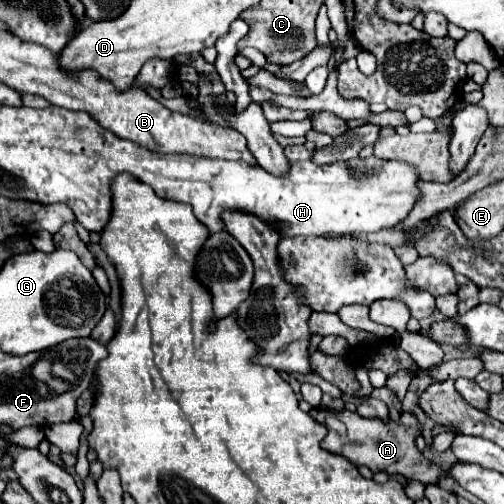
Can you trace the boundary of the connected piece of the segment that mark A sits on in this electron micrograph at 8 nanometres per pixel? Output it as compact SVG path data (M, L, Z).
M341 411L341 413L333 413L335 417L339 417L345 425L347 425L347 433L349 433L349 443L341 443L341 439L337 437L337 433L333 429L329 429L327 437L323 439L321 447L347 457L353 465L367 465L371 471L385 471L385 473L401 473L407 479L417 479L421 483L435 483L439 479L439 475L443 473L435 463L431 463L429 459L425 459L419 449L415 447L415 435L421 433L421 427L417 423L417 419L409 413L401 413L401 423L381 423L377 419L365 419L359 413L349 413L349 411Z

